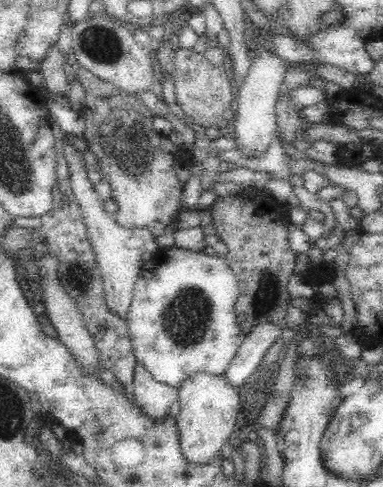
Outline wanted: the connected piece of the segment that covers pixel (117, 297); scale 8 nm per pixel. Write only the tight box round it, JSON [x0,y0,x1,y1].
[65,147,157,318]

